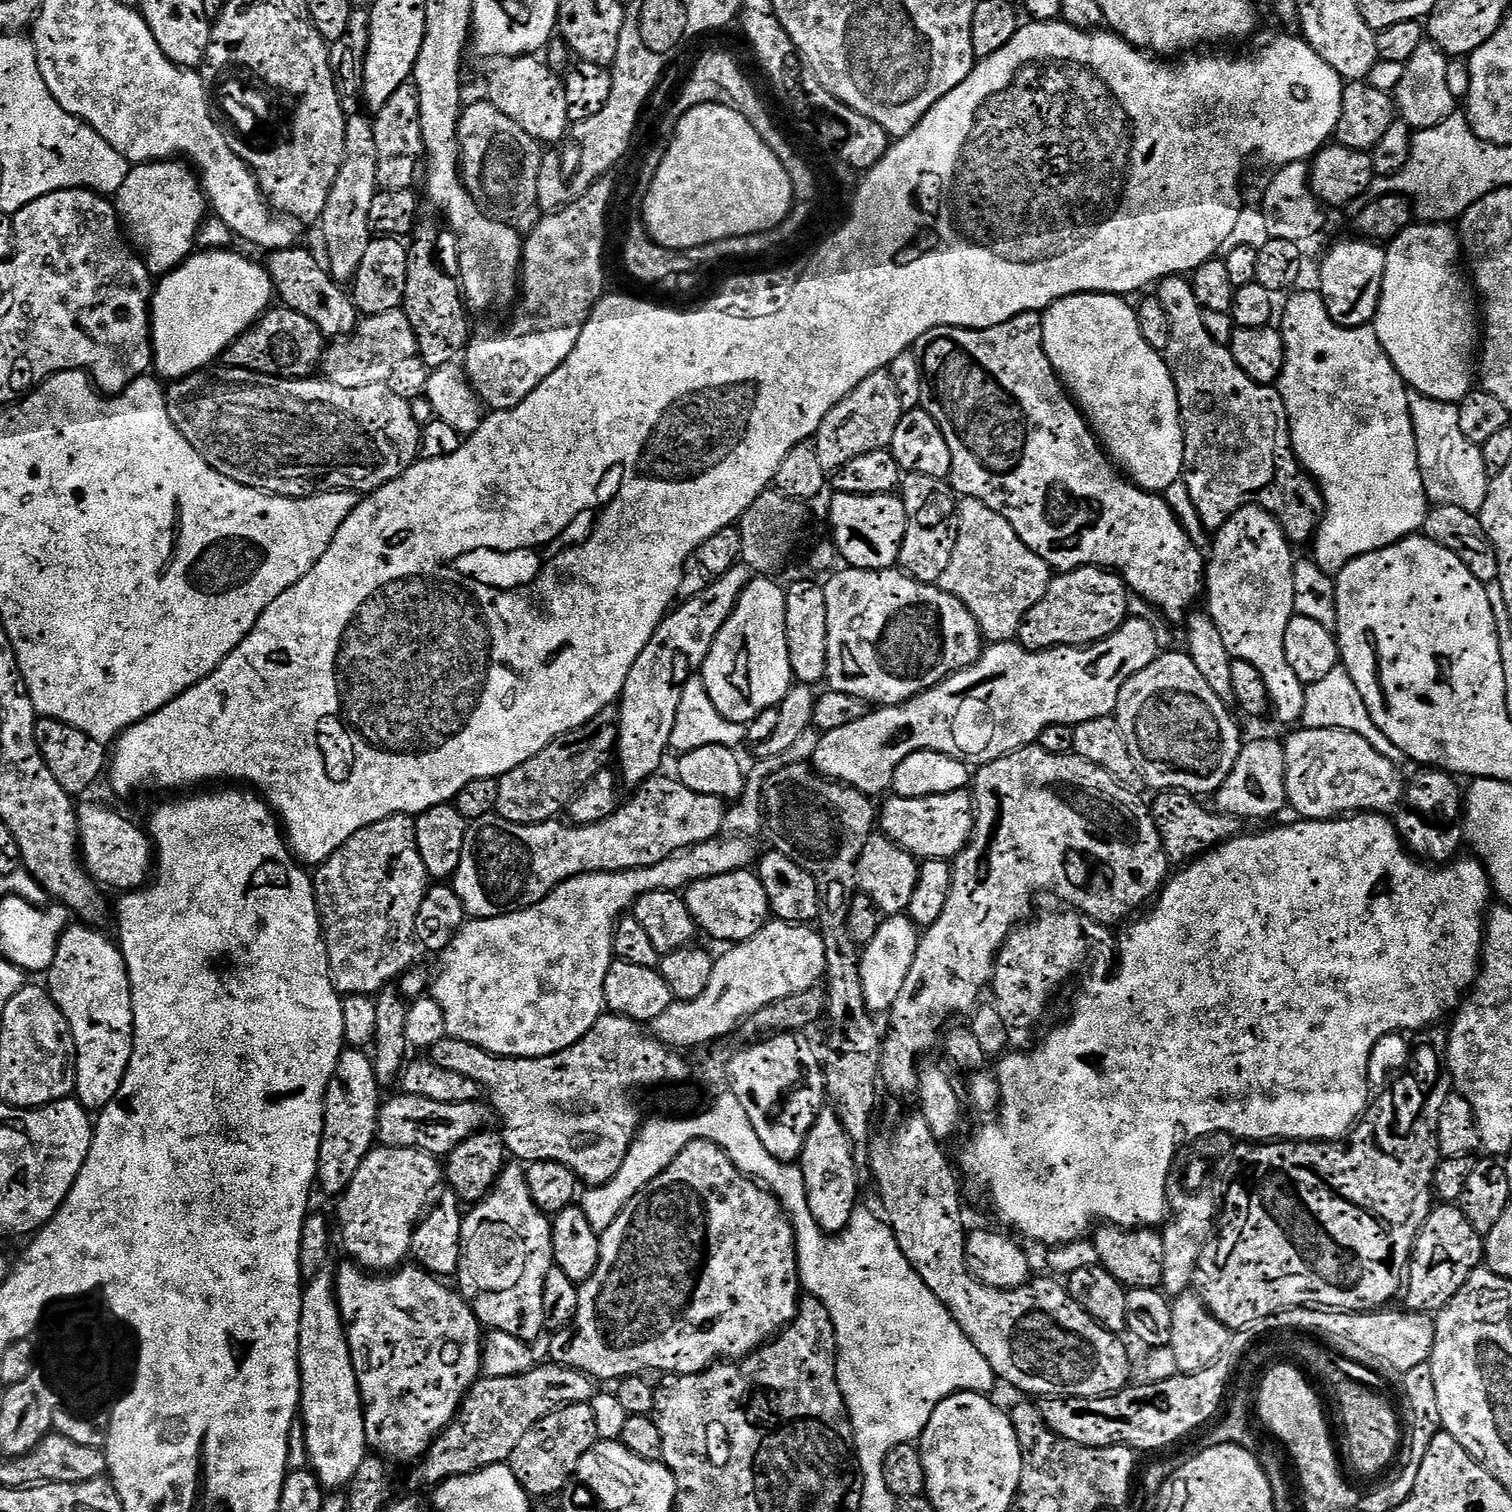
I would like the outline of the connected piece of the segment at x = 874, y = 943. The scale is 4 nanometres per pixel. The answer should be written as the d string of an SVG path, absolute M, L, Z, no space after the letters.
M901 914L881 919L878 934L874 934L872 941L863 945L860 957L862 990L872 1014L887 1013L894 998L898 998L902 982L906 982L906 974L910 974L910 966L914 966L914 954L920 945L920 938L921 933L916 925L907 915Z

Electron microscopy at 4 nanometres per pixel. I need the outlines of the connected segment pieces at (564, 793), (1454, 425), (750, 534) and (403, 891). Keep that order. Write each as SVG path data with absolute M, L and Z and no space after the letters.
M609 706L581 728L557 736L554 742L534 754L534 758L522 762L522 766L496 780L498 802L495 815L515 824L544 824L557 819L578 790L582 790L582 786L586 786L586 782L590 782L590 778L609 763L608 759L613 759L617 731L618 712L615 707Z
M1409 391L1408 409L1416 439L1418 466L1429 501L1436 506L1458 506L1467 512L1479 514L1486 502L1490 469L1484 461L1481 445L1470 442L1458 427L1456 405Z
M765 490L740 516L740 560L756 574L772 574L792 556L804 527L808 524L808 512L803 503L792 500L775 490Z
M391 816L382 822L374 822L358 834L354 834L339 850L325 860L315 869L312 889L316 892L316 909L320 915L320 931L324 934L324 945L328 955L328 975L332 977L332 984L336 991L344 996L372 996L381 990L387 989L388 984L404 975L409 968L413 967L412 960L418 953L418 941L416 938L416 919L418 918L418 906L422 906L422 898L428 893L430 877L422 858L418 854L418 842L416 841L416 822L411 816Z

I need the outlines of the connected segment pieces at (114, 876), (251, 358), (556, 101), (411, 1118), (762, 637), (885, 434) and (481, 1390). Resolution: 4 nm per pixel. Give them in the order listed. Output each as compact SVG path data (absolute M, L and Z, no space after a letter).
M80 804L80 856L89 876L105 889L117 888L123 894L139 890L149 883L154 872L154 844L149 833L120 812L111 812L104 804Z
M272 306L260 316L252 327L247 328L229 345L222 356L222 360L229 368L241 368L267 376L308 378L319 369L320 357L323 356L325 347L326 337L318 330L318 326L314 326L314 322L310 322L310 318L302 318L302 314L283 306Z
M535 55L514 56L493 64L496 65L488 76L487 99L495 108L502 110L510 122L518 122L518 126L537 142L552 144L566 136L570 121L566 114L564 82L543 59Z
M397 1094L393 1100L385 1099L376 1118L376 1134L381 1145L390 1148L417 1148L437 1158L447 1158L454 1146L461 1144L476 1132L485 1131L494 1120L494 1113L484 1102L430 1102L430 1098L418 1098Z
M752 578L749 579L747 586L742 590L742 594L738 598L738 602L734 606L734 610L730 614L730 618L726 618L726 622L722 626L722 630L718 630L718 634L714 638L714 642L708 651L708 657L702 661L701 672L698 672L699 679L704 681L706 686L706 694L710 694L710 702L714 702L714 706L718 710L718 714L722 714L722 718L726 718L730 722L741 726L751 725L757 716L767 713L767 708L775 709L781 702L788 697L788 691L794 687L794 677L792 675L792 667L790 666L790 652L788 643L786 642L786 598L784 597L785 589L779 588L772 581L772 578Z
M881 370L867 376L849 396L828 411L816 431L814 443L822 470L825 474L834 474L846 466L846 462L862 458L862 454L885 451L891 445L894 430L898 430L898 422L904 413L890 372Z
M542 1364L533 1366L521 1376L477 1379L464 1396L452 1423L432 1441L415 1465L417 1482L435 1486L442 1480L474 1474L483 1468L505 1463L530 1426L568 1404L592 1403L598 1391L593 1377L573 1368L563 1368L560 1364Z

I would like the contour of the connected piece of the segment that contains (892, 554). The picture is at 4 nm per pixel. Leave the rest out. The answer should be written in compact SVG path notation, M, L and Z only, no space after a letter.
M836 492L833 497L828 508L828 520L832 523L830 540L839 559L844 559L845 565L866 570L897 567L908 525L903 499L896 494L855 496L845 492Z

